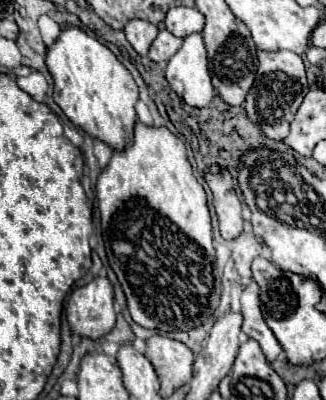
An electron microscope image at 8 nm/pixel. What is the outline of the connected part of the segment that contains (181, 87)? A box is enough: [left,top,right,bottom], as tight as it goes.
[166,34,214,106]

